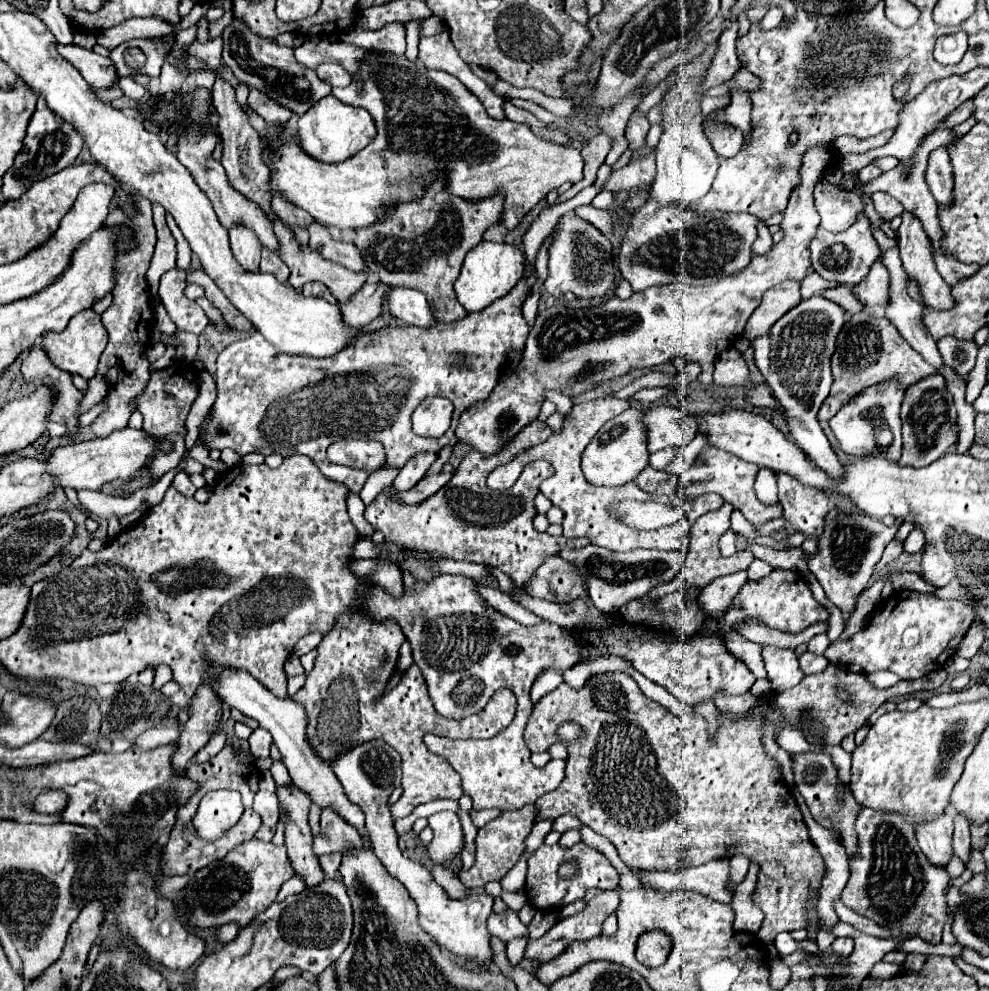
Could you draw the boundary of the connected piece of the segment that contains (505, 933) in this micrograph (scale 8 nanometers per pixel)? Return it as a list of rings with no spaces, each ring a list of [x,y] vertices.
[[[508,910],[506,914],[492,914],[488,918],[488,930],[502,942],[510,942],[514,938],[529,935],[528,928],[518,920],[518,914],[514,910]]]

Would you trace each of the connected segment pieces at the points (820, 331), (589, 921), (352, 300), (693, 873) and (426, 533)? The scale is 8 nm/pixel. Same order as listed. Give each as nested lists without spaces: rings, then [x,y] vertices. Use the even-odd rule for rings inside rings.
[[[810,296],[802,300],[796,308],[788,310],[768,334],[758,336],[752,342],[754,362],[764,376],[764,384],[772,390],[780,410],[784,412],[788,430],[794,442],[806,452],[806,456],[820,468],[830,480],[840,482],[844,478],[844,468],[834,454],[822,426],[818,424],[818,410],[832,386],[830,358],[834,354],[836,336],[844,326],[844,310],[826,300],[824,296]]]
[[[618,888],[600,892],[600,894],[594,896],[590,902],[586,902],[586,908],[584,908],[582,912],[578,912],[578,914],[574,914],[574,916],[568,916],[568,918],[562,918],[562,920],[560,920],[554,928],[550,928],[542,938],[529,940],[526,952],[524,952],[524,958],[534,960],[534,962],[538,962],[538,966],[542,966],[542,964],[554,960],[558,954],[562,954],[572,942],[576,942],[576,940],[590,940],[590,938],[598,936],[600,930],[602,930],[602,922],[604,922],[610,914],[614,914],[616,908],[618,908],[618,904],[620,904],[620,894],[618,894],[618,892],[620,892]]]
[[[364,284],[360,292],[352,294],[344,304],[340,306],[340,314],[344,316],[344,324],[348,328],[364,328],[370,320],[380,316],[382,300],[388,292],[388,286],[384,284]]]
[[[712,860],[702,866],[692,866],[682,872],[648,872],[642,874],[640,870],[632,868],[642,882],[648,882],[656,888],[664,890],[694,890],[700,892],[716,902],[730,904],[732,892],[730,888],[730,860]]]
[[[470,450],[448,486],[438,490],[420,506],[394,500],[392,486],[386,486],[372,500],[372,504],[366,506],[364,518],[394,544],[406,544],[408,548],[430,552],[434,556],[470,560],[498,568],[506,572],[518,586],[526,586],[532,580],[536,568],[548,556],[556,556],[564,548],[584,548],[592,544],[584,538],[568,540],[564,536],[550,536],[534,530],[534,498],[538,494],[540,482],[552,476],[552,466],[546,460],[530,462],[524,468],[520,480],[508,492],[496,492],[486,486],[486,476],[492,470],[494,456],[480,456],[480,452]]]

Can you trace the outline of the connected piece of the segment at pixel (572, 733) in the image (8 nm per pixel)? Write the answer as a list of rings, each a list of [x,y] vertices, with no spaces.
[[[566,722],[566,724],[560,726],[558,734],[560,734],[562,740],[570,740],[570,742],[572,742],[572,740],[576,740],[576,738],[582,734],[582,730],[580,730],[580,726],[576,726],[576,724],[572,724],[572,722]]]

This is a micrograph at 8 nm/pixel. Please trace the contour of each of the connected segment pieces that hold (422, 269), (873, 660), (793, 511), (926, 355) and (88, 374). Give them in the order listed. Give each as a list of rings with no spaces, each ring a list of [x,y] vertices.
[[[436,182],[430,194],[412,204],[394,208],[388,220],[356,230],[356,246],[364,250],[364,260],[370,272],[376,272],[380,282],[388,286],[414,288],[426,294],[432,314],[438,322],[450,323],[462,319],[468,312],[456,300],[452,284],[456,282],[466,254],[482,240],[488,226],[500,222],[504,198],[492,196],[480,202],[454,198],[448,194],[444,182]]]
[[[904,590],[892,596],[888,604],[892,604],[892,610],[874,614],[868,626],[854,638],[828,646],[826,658],[852,672],[890,670],[898,672],[902,680],[918,680],[946,664],[972,624],[972,608],[956,600],[938,600],[930,594]]]
[[[776,472],[778,494],[782,504],[784,526],[773,539],[780,541],[796,532],[804,532],[806,538],[818,538],[824,528],[824,516],[828,514],[828,496],[820,488],[798,484],[796,478],[786,472]]]
[[[898,246],[890,248],[884,252],[884,264],[890,274],[890,290],[888,306],[886,306],[886,318],[898,328],[898,332],[908,340],[908,344],[918,352],[922,354],[922,358],[932,364],[936,368],[936,372],[940,372],[942,368],[942,358],[940,358],[940,352],[936,348],[936,342],[932,340],[932,336],[928,336],[928,330],[924,328],[924,322],[922,322],[922,304],[912,300],[910,294],[908,294],[908,274],[904,272],[902,268],[902,260],[900,260],[900,254],[898,254]]]
[[[92,308],[72,316],[70,326],[64,328],[64,332],[48,332],[42,342],[42,346],[46,346],[46,350],[48,350],[48,358],[52,360],[54,366],[58,366],[60,370],[64,370],[68,374],[78,374],[84,380],[90,380],[96,376],[96,366],[98,366],[100,354],[104,352],[106,344],[108,344],[108,334],[102,326],[100,316]]]

